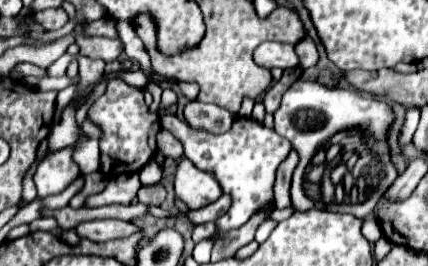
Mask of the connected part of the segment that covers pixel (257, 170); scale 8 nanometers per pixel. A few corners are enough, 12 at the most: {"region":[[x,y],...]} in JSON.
{"region":[[163,116],[231,208],[219,230],[273,204],[287,138],[235,116],[223,134]]}

